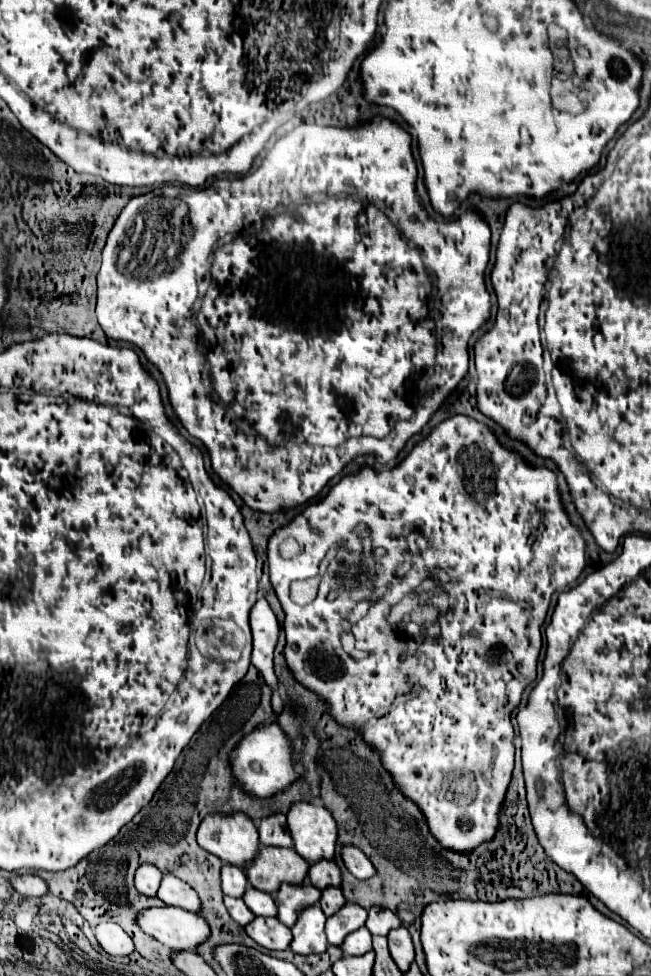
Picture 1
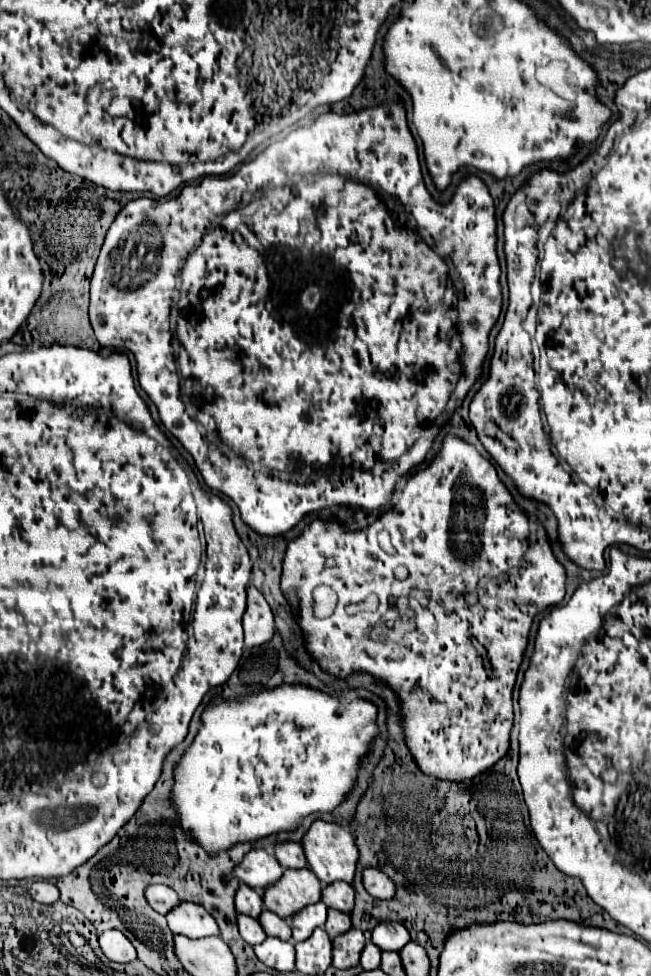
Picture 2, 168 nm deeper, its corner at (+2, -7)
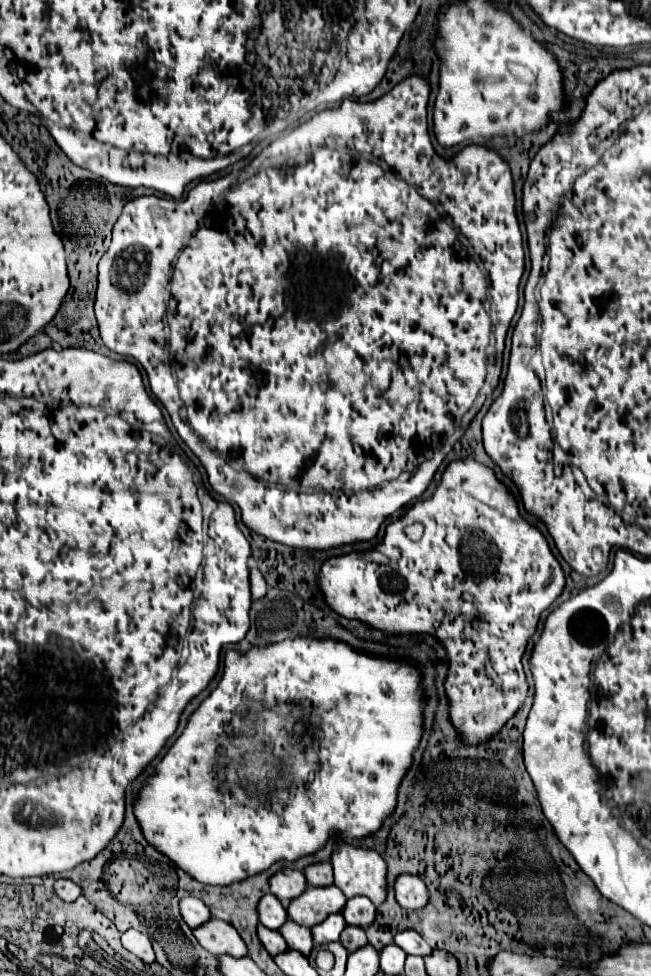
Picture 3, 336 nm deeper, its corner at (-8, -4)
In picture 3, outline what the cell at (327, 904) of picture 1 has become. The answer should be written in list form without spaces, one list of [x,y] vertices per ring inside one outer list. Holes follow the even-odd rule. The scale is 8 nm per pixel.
[[[346,926],[344,932],[340,934],[340,942],[342,942],[342,946],[348,952],[354,952],[356,948],[364,946],[368,940],[366,940],[366,934],[364,934],[362,928],[358,928],[358,926]]]

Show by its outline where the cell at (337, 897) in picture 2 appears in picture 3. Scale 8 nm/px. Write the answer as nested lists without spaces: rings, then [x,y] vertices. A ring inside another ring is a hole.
[[[354,896],[346,902],[342,916],[344,916],[346,924],[368,926],[368,924],[372,924],[372,918],[376,916],[376,906],[366,896]]]

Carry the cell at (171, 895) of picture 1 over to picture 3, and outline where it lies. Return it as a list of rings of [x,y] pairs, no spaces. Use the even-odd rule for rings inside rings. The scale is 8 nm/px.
[[[220,918],[206,920],[198,928],[194,928],[192,934],[202,944],[202,948],[206,948],[214,956],[220,952],[228,952],[232,956],[246,954],[244,940],[240,940],[240,934],[236,932],[236,928],[232,928],[232,924],[228,924]]]

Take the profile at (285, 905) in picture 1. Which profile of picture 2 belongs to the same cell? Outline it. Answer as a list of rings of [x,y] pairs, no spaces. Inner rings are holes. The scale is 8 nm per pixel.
[[[320,901],[302,909],[298,915],[294,915],[292,917],[292,943],[306,941],[312,935],[314,927],[324,927],[326,911],[328,907]]]

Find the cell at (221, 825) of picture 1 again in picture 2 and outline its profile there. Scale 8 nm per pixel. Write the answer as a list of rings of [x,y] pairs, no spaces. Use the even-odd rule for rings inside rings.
[[[264,849],[250,851],[240,863],[240,867],[234,871],[234,875],[238,875],[242,883],[260,891],[274,885],[282,877],[282,873],[284,869],[282,865],[278,865],[276,857],[268,855]]]

